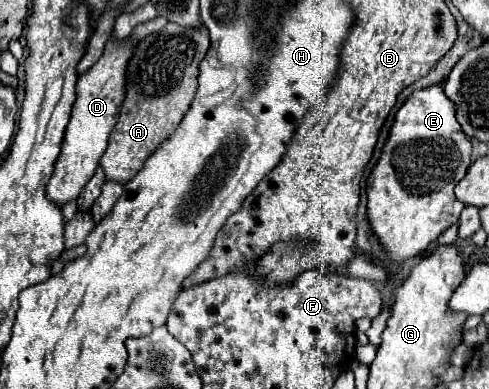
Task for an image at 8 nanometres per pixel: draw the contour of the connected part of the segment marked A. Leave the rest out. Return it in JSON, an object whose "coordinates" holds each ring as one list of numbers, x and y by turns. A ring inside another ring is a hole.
{"coordinates":[[168,23,160,33,140,39,126,69,126,97,120,107,118,123,110,133,108,149,100,159,106,181,128,183,144,161,156,151,180,123,192,105,198,89,198,65,208,51,208,29,182,29]]}

